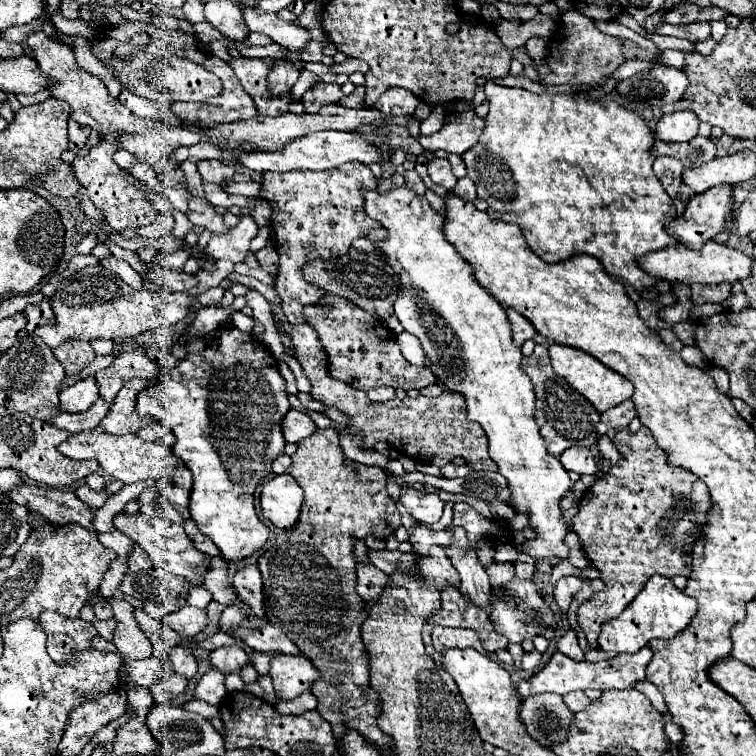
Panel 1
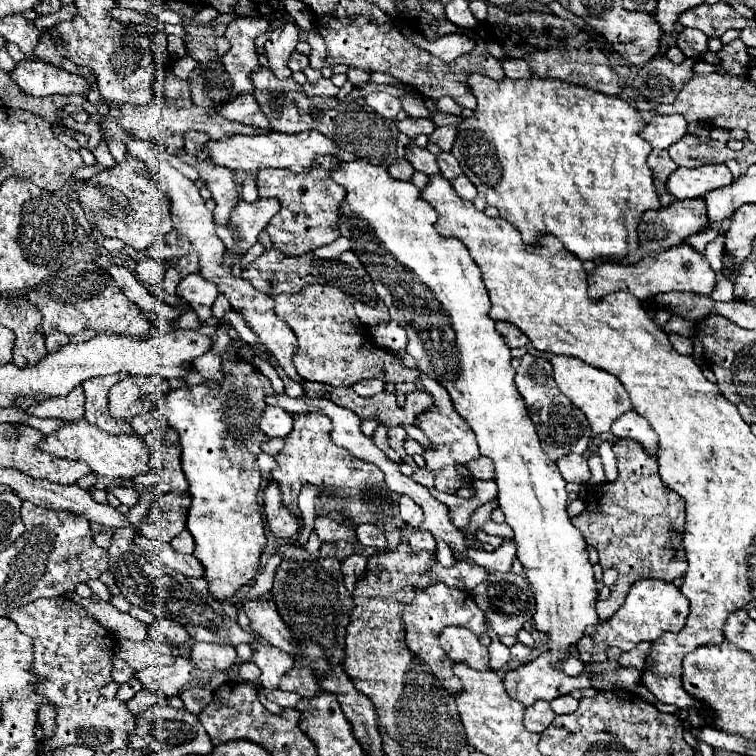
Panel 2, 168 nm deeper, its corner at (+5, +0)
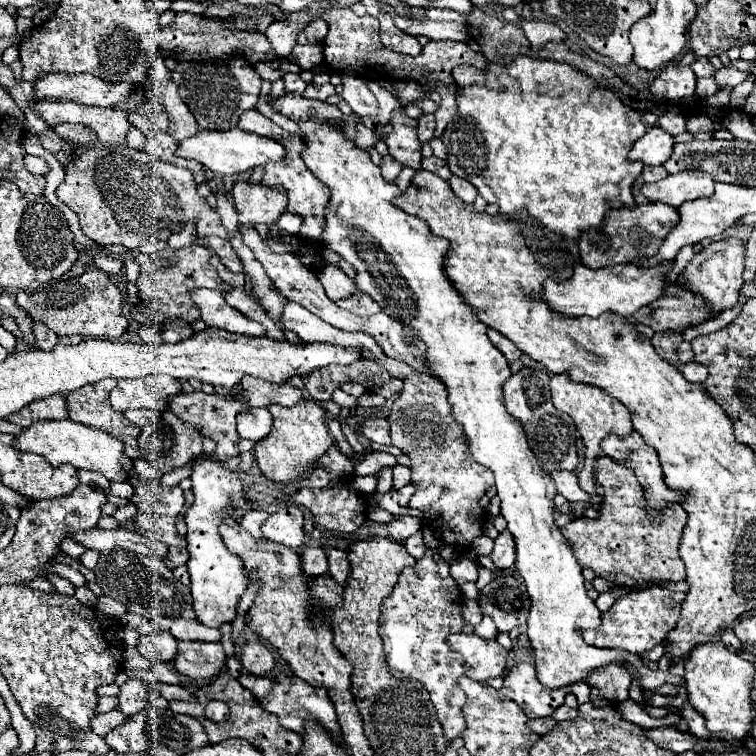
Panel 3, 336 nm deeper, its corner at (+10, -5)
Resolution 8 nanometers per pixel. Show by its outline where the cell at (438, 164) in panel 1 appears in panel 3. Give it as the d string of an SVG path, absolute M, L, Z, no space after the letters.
M394 109L392 111L392 131L388 133L386 145L388 145L388 153L400 161L402 165L412 167L414 171L420 169L420 141L418 141L418 121L410 119L404 115L404 109Z

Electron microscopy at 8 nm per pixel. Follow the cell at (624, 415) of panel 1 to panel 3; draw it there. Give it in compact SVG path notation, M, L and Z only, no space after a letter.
M636 431L632 435L628 435L628 437L608 435L602 441L602 451L604 451L606 457L614 459L616 463L626 463L634 471L636 479L644 487L646 513L650 515L650 519L654 519L654 523L660 523L662 521L662 509L666 509L668 505L674 505L674 503L682 503L682 491L668 489L666 483L664 483L664 479L662 479L662 467L660 467L660 461L658 461L658 453L648 443L644 443L644 439Z

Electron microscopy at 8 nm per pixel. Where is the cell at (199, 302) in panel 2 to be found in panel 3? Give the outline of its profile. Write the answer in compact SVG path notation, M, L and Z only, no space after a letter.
M194 289L192 299L202 311L202 321L206 321L208 327L218 327L234 333L244 333L244 335L254 335L262 337L266 335L266 327L254 319L246 319L240 311L230 307L220 291L212 289Z

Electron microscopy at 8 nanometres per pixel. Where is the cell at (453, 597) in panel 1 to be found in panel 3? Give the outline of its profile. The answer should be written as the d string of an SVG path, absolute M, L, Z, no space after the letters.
M428 549L420 561L416 561L412 567L406 567L398 575L392 595L382 601L378 631L384 641L390 673L398 679L420 681L426 687L438 721L442 723L446 745L450 747L450 743L466 729L462 715L466 695L458 687L458 679L464 675L464 660L459 653L451 652L447 644L448 635L462 631L464 619L460 605L464 598L450 575L450 565L446 561L436 561L434 555L436 553Z

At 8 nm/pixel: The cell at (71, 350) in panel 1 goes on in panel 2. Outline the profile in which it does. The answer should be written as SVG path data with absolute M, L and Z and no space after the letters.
M61 332L49 334L49 336L45 338L45 344L47 344L47 352L49 352L49 354L53 354L53 352L59 350L59 348L63 348L67 342L69 342L69 336L67 336L67 334L61 334Z

